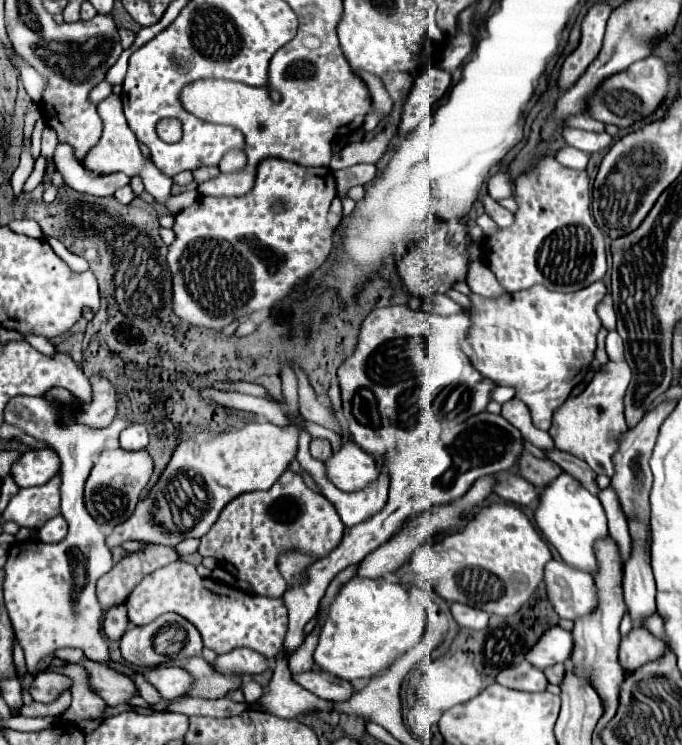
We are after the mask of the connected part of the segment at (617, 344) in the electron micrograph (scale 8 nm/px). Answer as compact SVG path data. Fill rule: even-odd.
M615 331L607 335L607 355L611 361L625 361L625 347Z

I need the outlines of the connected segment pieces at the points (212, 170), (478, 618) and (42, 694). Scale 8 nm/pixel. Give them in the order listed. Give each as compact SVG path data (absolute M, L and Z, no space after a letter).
M199 167L193 171L193 177L195 177L195 183L205 183L213 177L219 175L219 169L217 167Z
M451 603L451 613L453 613L453 619L467 629L485 629L489 621L489 613L461 603Z
M41 671L35 675L35 681L31 685L31 695L39 703L53 703L63 691L69 691L71 687L73 687L73 681L67 675Z

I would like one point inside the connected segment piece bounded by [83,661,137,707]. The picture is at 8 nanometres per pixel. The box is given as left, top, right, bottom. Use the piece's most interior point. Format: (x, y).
(116, 689)

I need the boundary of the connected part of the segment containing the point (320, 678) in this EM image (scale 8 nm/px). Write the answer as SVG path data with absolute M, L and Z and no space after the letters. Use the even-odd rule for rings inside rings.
M307 671L307 673L293 675L293 679L307 691L311 691L317 697L327 699L327 701L345 701L353 695L353 685L349 681L341 681L339 677L333 677L327 671L323 671L323 673Z

